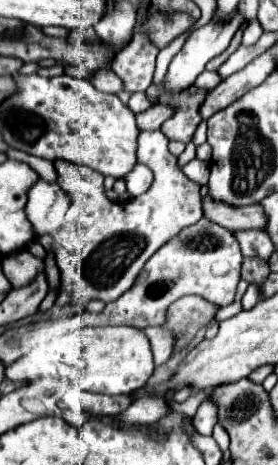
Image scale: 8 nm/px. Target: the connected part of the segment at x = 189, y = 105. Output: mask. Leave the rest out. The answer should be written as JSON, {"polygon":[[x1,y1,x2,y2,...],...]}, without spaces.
{"polygon":[[162,83,150,85,146,89,148,101,150,103,160,103,160,105,170,105,174,109,174,115,162,123,162,133,170,141,180,141,180,143,190,143,194,137,196,127,200,125,200,105,204,103,208,91,198,89,196,85,190,85,184,91,164,91]]}

